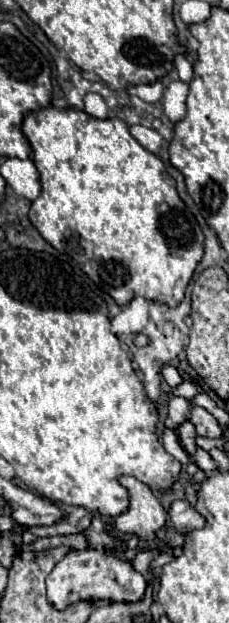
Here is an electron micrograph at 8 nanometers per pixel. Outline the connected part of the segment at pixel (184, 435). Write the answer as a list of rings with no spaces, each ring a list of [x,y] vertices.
[[[187,420],[179,426],[179,440],[181,440],[181,446],[189,452],[189,456],[195,454],[197,450],[197,444],[195,444],[195,438],[197,438],[197,432],[195,432],[195,426]]]

